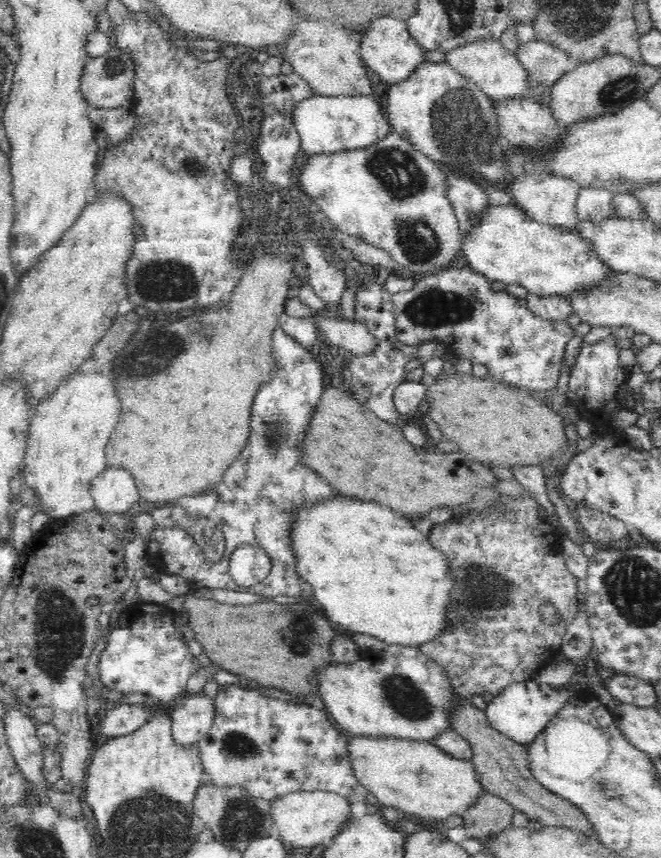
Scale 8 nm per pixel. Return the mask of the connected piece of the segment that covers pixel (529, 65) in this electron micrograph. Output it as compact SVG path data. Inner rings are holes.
M529 41L521 44L518 50L519 52L514 54L530 73L532 88L536 88L540 84L552 86L572 67L569 53L562 48L557 48L552 42Z

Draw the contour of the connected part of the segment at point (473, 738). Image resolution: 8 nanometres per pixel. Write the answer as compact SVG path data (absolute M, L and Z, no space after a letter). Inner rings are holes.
M459 697L456 703L458 703L458 710L454 712L453 729L472 746L474 756L471 761L488 793L501 798L515 811L523 812L531 821L539 822L544 827L578 829L593 836L592 823L580 807L548 790L536 780L530 768L528 749L524 745L497 732L489 723L485 711L475 707L469 699Z

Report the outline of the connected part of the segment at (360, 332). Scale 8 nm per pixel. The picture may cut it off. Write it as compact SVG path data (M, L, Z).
M318 316L316 325L321 340L328 346L349 350L354 356L370 356L378 350L378 337L362 322Z

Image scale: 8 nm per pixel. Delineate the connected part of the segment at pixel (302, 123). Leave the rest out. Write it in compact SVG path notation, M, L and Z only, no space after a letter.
M318 95L302 100L295 111L296 129L302 139L302 150L307 156L332 155L336 152L364 150L392 131L385 114L372 96L324 96Z

